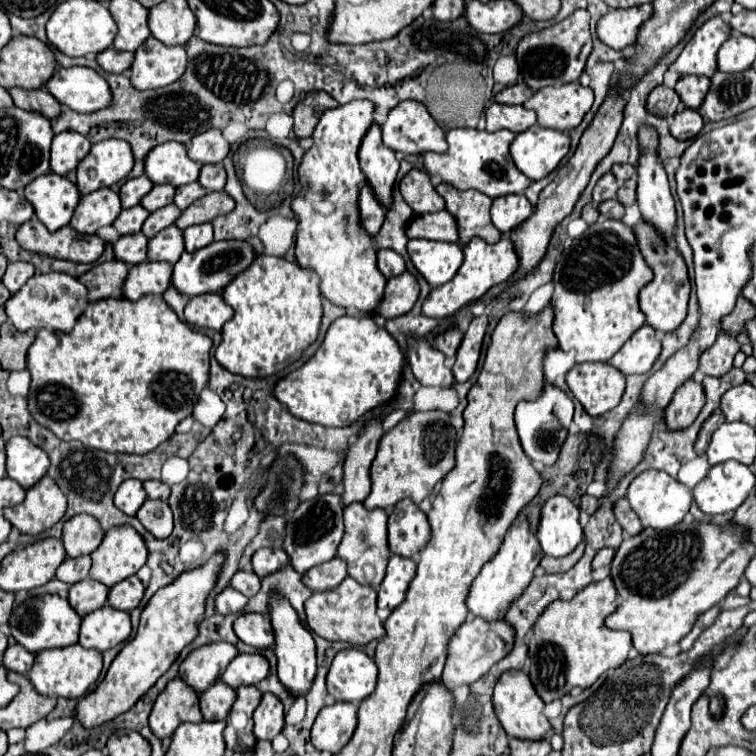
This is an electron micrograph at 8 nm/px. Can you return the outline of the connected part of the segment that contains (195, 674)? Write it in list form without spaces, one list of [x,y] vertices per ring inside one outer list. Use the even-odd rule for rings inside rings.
[[[211,642],[189,652],[179,666],[179,678],[183,678],[195,692],[207,690],[239,654],[237,646],[229,642]]]

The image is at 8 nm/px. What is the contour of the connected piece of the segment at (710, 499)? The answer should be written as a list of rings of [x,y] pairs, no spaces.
[[[723,462],[693,488],[693,498],[705,514],[735,512],[755,488],[755,474],[747,464]]]

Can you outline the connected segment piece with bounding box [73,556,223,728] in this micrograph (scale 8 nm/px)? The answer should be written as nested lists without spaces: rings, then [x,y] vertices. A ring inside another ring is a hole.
[[[215,556],[207,564],[185,572],[173,584],[163,586],[141,612],[135,638],[125,642],[121,652],[111,662],[103,682],[75,706],[75,720],[83,728],[97,728],[115,716],[127,712],[157,680],[169,670],[179,652],[197,636],[197,618],[205,612],[205,598],[217,580],[223,556]]]

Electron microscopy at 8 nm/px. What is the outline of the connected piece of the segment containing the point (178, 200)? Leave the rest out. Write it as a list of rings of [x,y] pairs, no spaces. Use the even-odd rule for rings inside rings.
[[[191,182],[187,186],[179,186],[177,192],[175,192],[175,206],[185,210],[191,202],[199,200],[205,196],[205,188],[199,184],[199,182]]]

